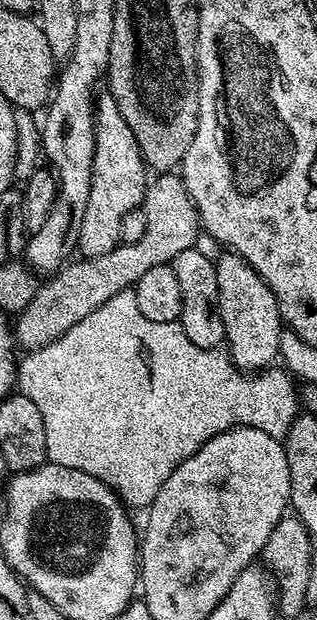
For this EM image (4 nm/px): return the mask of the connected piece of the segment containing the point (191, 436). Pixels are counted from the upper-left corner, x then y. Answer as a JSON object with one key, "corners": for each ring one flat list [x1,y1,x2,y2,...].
{"corners":[[124,289,119,295,112,297,106,305,91,311,91,315,87,315,87,319,75,323,75,327,68,329,63,336,56,337,51,344,44,345,41,349,26,352,24,356,20,358,17,366,16,388,19,390,20,396,31,399,31,403,35,403,35,407,39,407,39,415,43,415,43,427,47,431,48,460,52,464,78,469,99,479,133,511,136,509,148,510,155,495,159,495,159,487,163,487,163,483,167,483,171,471,175,471,175,467,179,467,179,463,183,463,191,455,195,455,195,451,199,451,199,447,203,447,203,443,215,439,215,435,228,429,237,429,242,425,243,427,255,427,259,431,267,431,267,435,284,439,291,423,299,416,299,389,294,378,284,368,273,367,268,371,254,372,252,375,240,371,234,365,228,352,222,351,220,348,200,349,195,347,195,343,191,343,191,339,187,339,187,335,183,335,183,327,180,323,176,321,155,323,153,320,145,318,143,311,139,311,139,307,135,303,132,289]]}

